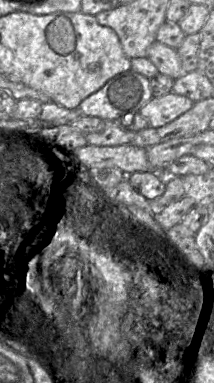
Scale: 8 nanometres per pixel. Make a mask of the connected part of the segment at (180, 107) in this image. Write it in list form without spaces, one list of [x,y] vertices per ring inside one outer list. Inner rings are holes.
[[[173,92],[153,97],[139,113],[148,121],[151,128],[162,127],[191,109],[194,101]]]

